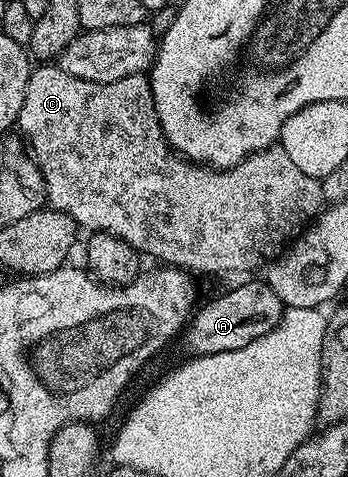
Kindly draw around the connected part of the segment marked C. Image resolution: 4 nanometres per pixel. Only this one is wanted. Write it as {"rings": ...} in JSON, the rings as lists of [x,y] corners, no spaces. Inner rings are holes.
{"rings":[[[43,63],[41,66],[35,67],[33,71],[31,71],[30,77],[28,78],[28,90],[24,90],[24,106],[20,106],[20,114],[18,115],[18,123],[16,128],[20,133],[22,140],[28,145],[29,151],[33,155],[33,160],[38,164],[40,174],[43,175],[44,186],[46,187],[46,204],[49,205],[49,207],[55,208],[57,212],[63,212],[64,214],[71,216],[72,219],[74,219],[75,225],[77,225],[79,229],[87,228],[87,233],[93,234],[95,232],[107,232],[116,238],[120,238],[124,242],[128,242],[128,246],[135,248],[135,250],[137,250],[143,257],[155,256],[155,258],[158,259],[155,261],[161,262],[166,266],[181,268],[191,274],[199,274],[198,272],[246,272],[242,274],[250,274],[253,273],[250,272],[253,270],[253,268],[260,268],[260,270],[265,269],[271,261],[282,255],[287,245],[289,245],[291,241],[293,241],[295,237],[297,237],[299,233],[301,233],[303,229],[306,228],[306,226],[310,224],[310,222],[314,220],[314,218],[318,216],[318,214],[322,212],[324,208],[321,179],[316,177],[308,177],[307,174],[304,174],[304,172],[292,162],[291,158],[288,158],[288,154],[286,154],[283,148],[280,146],[268,147],[262,152],[252,154],[248,157],[248,159],[246,159],[244,162],[240,162],[236,166],[232,166],[231,168],[223,168],[221,170],[216,168],[207,168],[203,165],[194,163],[193,160],[187,160],[184,156],[179,156],[178,153],[175,152],[169,144],[167,144],[166,137],[162,135],[162,127],[160,126],[158,115],[154,109],[154,95],[150,89],[150,81],[145,75],[142,74],[129,76],[128,78],[120,78],[116,82],[108,82],[107,84],[93,84],[84,78],[74,78],[72,74],[63,72],[61,68],[55,66],[53,63]]]}

